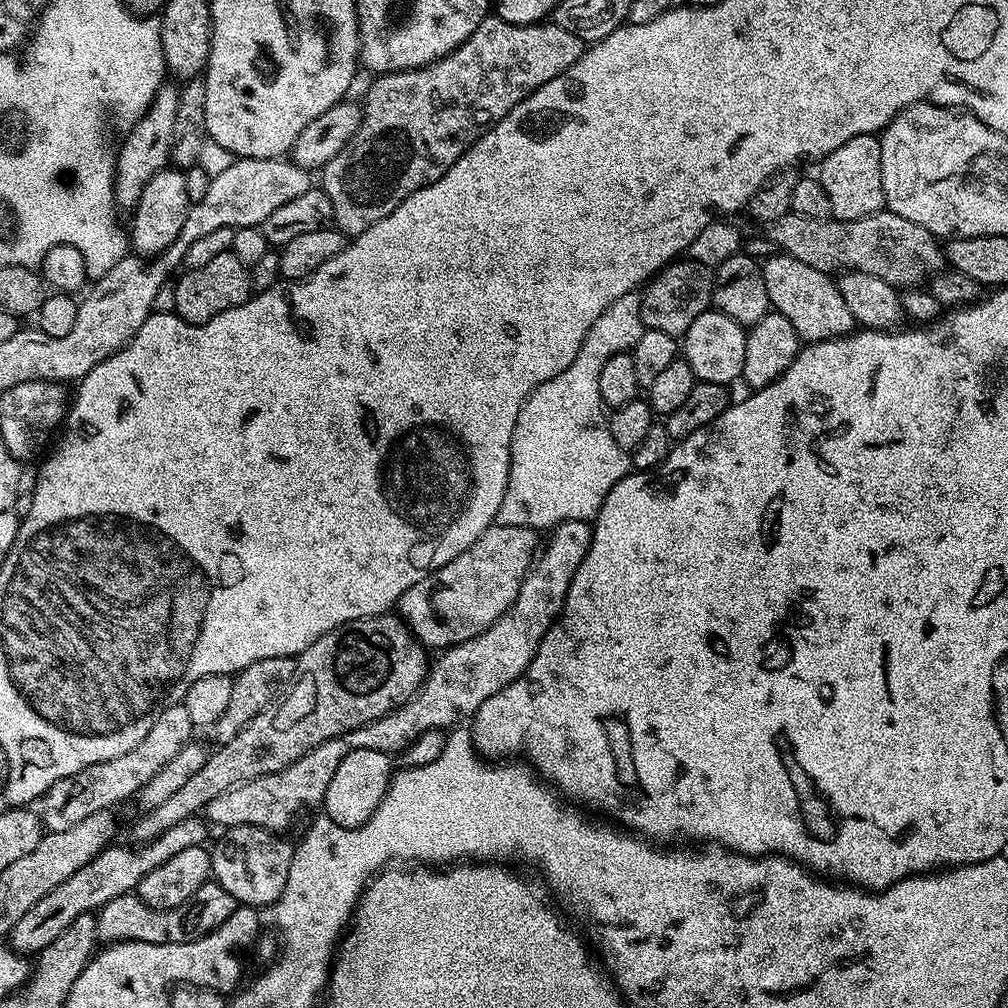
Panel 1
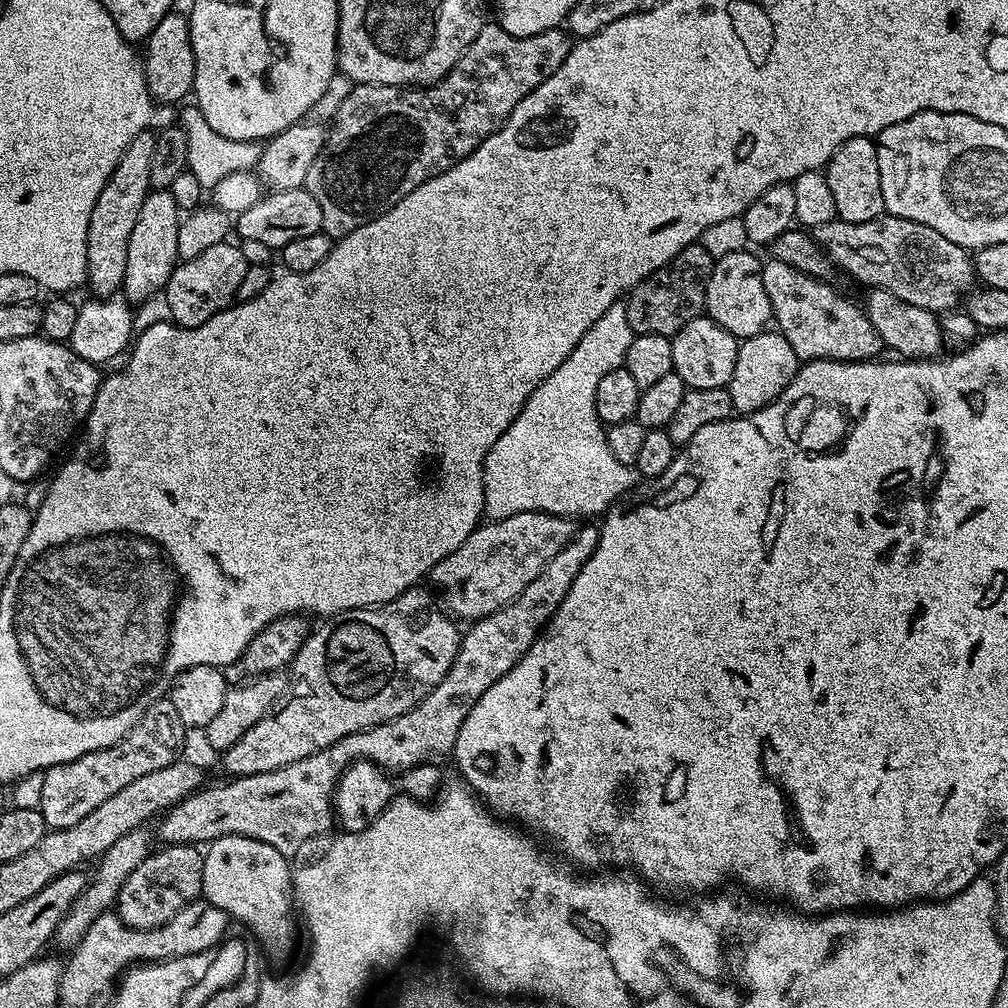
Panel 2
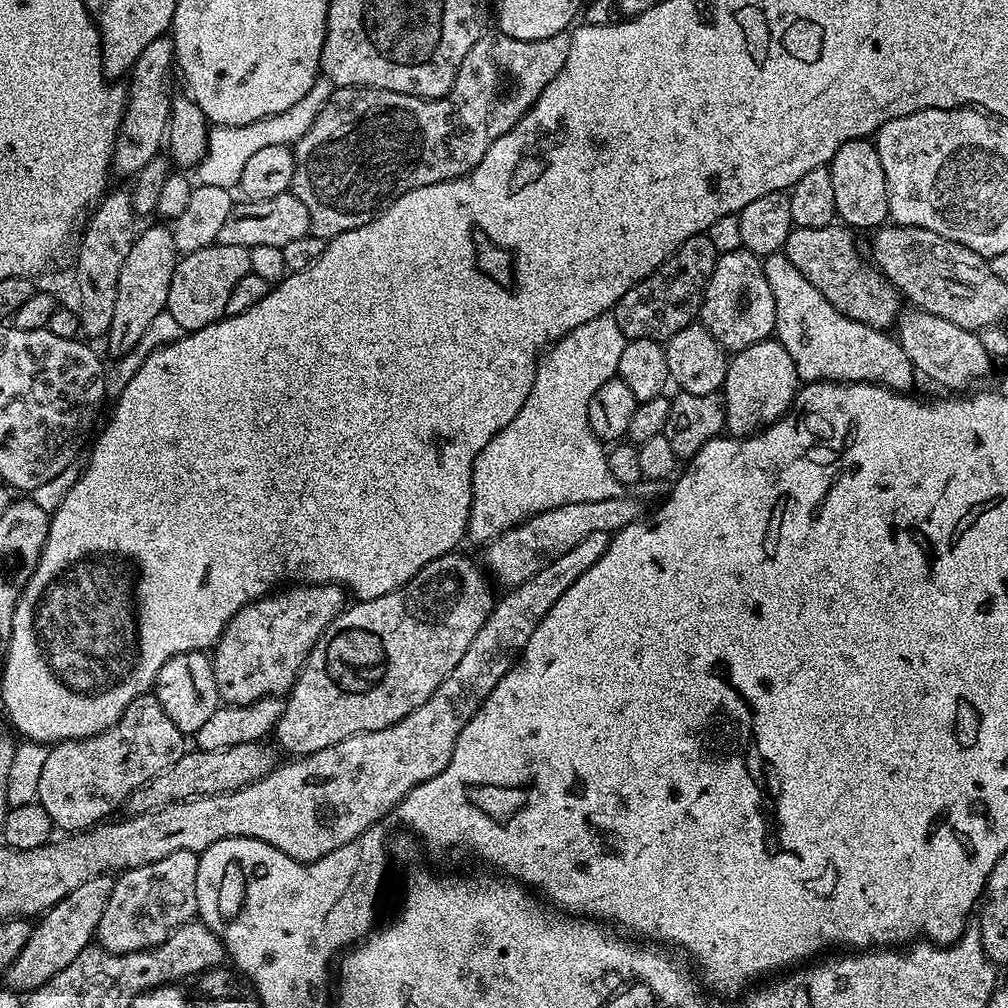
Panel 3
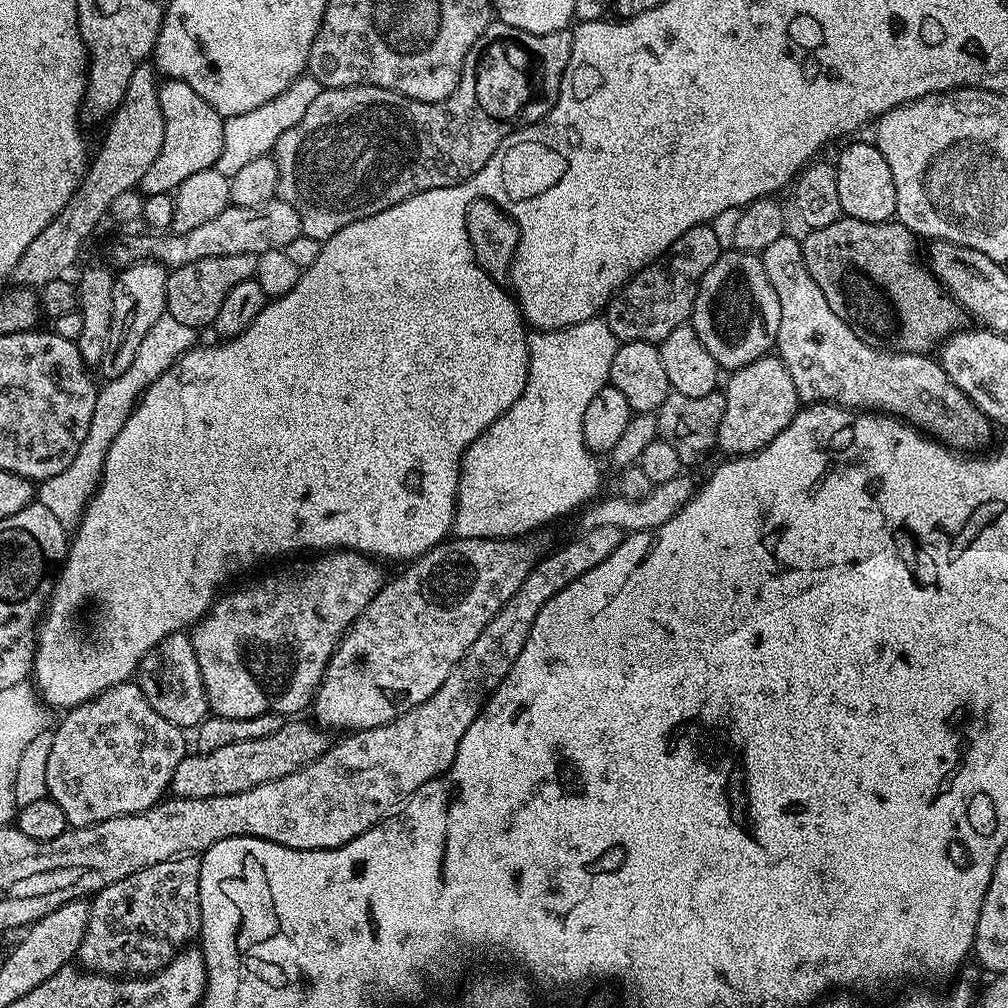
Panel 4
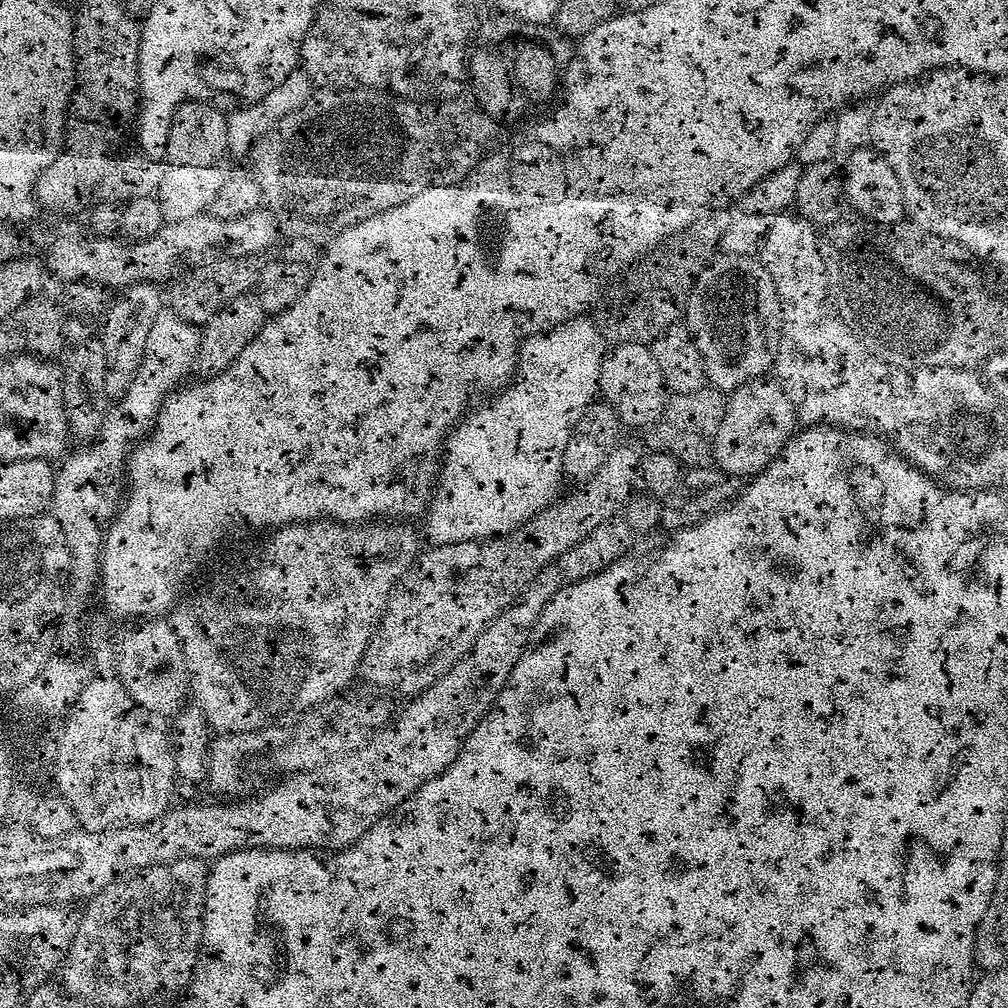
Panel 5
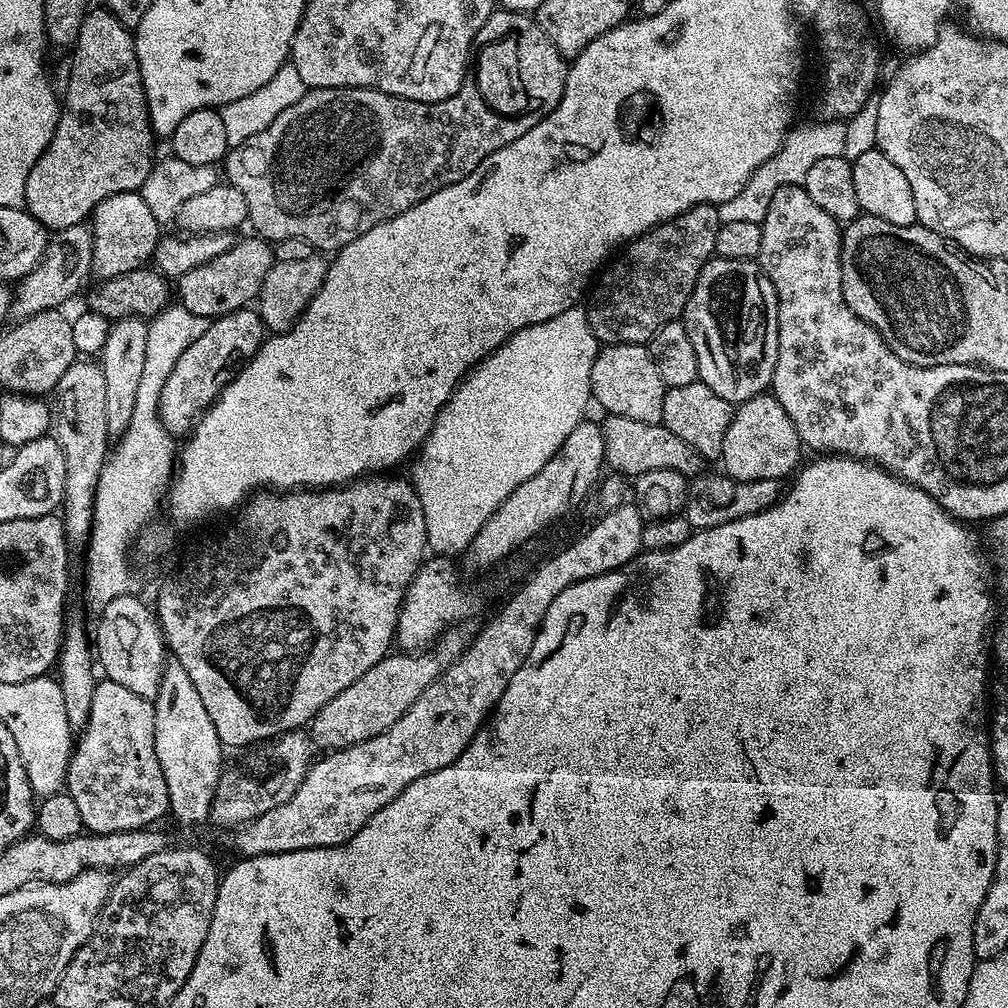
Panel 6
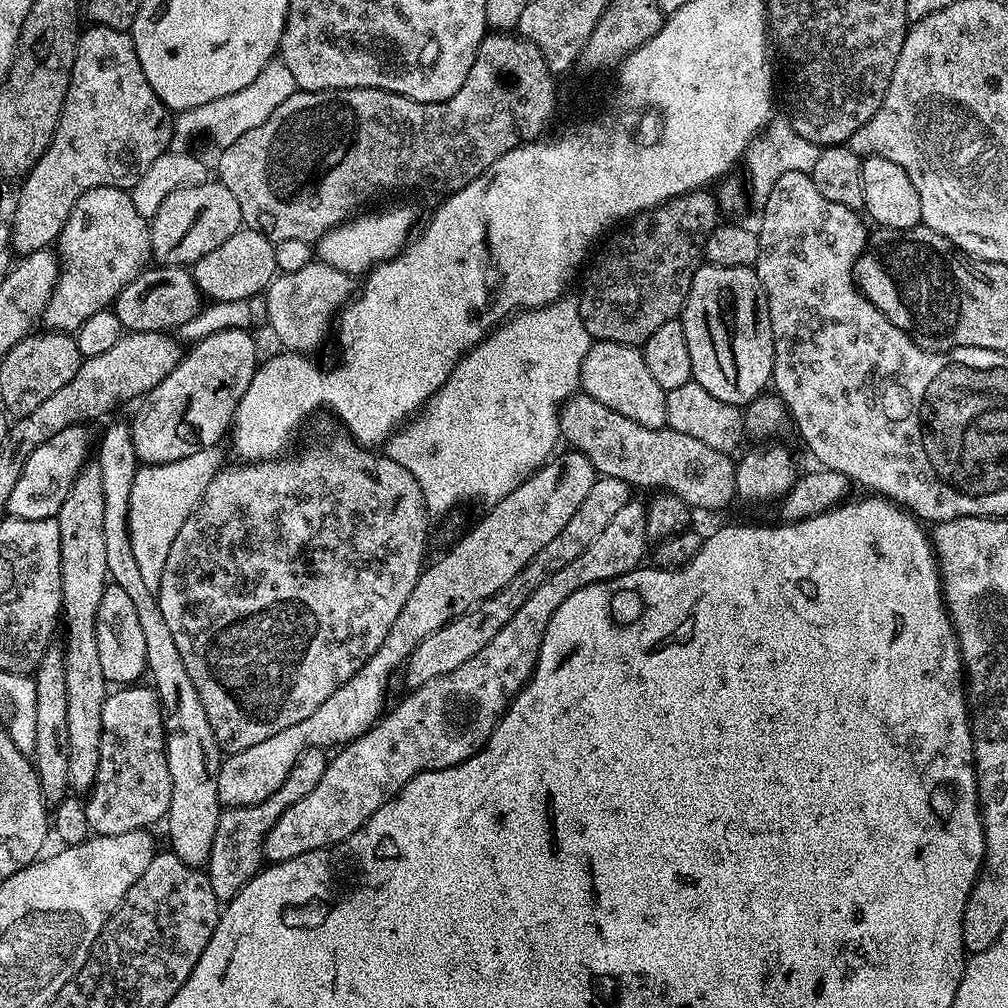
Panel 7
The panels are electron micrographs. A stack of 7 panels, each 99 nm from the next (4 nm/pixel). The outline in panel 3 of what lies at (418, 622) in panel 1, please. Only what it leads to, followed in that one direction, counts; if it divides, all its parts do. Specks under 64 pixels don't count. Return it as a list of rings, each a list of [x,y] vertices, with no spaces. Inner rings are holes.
[[[625,494],[614,498],[602,498],[602,502],[570,502],[554,510],[539,512],[522,523],[515,524],[510,530],[489,542],[483,549],[483,563],[486,568],[488,563],[487,571],[497,585],[505,584],[503,587],[511,590],[534,578],[538,570],[546,570],[546,566],[550,566],[554,558],[562,558],[562,554],[574,550],[574,546],[578,546],[578,542],[583,542],[589,534],[615,534],[630,526],[635,520],[641,519],[646,509],[639,503],[643,504],[635,495]]]

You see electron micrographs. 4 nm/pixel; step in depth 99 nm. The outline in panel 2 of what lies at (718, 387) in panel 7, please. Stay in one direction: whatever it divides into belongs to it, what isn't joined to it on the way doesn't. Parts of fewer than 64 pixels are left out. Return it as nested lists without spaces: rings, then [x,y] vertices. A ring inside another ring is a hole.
[[[752,250],[726,254],[725,256],[715,257],[712,273],[706,282],[706,298],[704,299],[704,312],[722,330],[730,330],[730,334],[736,336],[737,341],[749,340],[751,336],[757,336],[759,332],[765,331],[772,320],[772,307],[770,298],[766,298],[766,286],[762,286],[760,269],[762,267],[761,257],[756,257]]]

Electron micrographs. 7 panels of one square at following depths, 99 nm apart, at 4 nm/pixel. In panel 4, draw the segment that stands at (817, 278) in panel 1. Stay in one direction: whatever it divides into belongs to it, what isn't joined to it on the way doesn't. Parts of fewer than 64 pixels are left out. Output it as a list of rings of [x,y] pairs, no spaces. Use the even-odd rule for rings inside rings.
[[[791,234],[778,238],[778,242],[766,246],[762,254],[766,278],[774,286],[774,294],[778,294],[778,306],[782,306],[782,318],[776,335],[775,351],[780,361],[790,370],[790,378],[794,382],[794,390],[798,390],[801,401],[808,404],[838,404],[842,408],[857,410],[875,410],[905,420],[921,432],[929,435],[941,444],[955,448],[965,454],[984,450],[993,443],[993,421],[986,413],[978,410],[974,402],[942,370],[939,359],[919,352],[886,352],[871,348],[834,310],[830,310],[830,302],[826,302],[826,294],[818,290],[818,282],[810,278],[806,270],[806,262],[802,258],[801,241],[795,240]]]

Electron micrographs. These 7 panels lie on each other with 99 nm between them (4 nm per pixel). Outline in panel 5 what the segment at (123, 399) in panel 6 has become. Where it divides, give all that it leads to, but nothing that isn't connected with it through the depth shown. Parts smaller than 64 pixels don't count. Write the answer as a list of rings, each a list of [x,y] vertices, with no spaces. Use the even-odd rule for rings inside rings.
[[[131,284],[111,301],[103,317],[104,333],[102,339],[106,350],[106,394],[109,398],[118,398],[130,390],[138,366],[142,366],[142,354],[146,354],[146,338],[154,318],[158,318],[160,309],[165,307],[166,300],[160,297],[161,289],[155,284]]]

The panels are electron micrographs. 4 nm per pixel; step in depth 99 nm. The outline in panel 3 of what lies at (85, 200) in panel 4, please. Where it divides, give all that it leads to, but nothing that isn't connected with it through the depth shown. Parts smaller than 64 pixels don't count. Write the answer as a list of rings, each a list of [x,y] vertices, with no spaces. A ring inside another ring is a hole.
[[[165,34],[154,38],[154,42],[150,42],[150,46],[146,46],[146,50],[142,50],[142,54],[138,54],[138,58],[134,62],[132,71],[126,80],[124,118],[120,123],[120,130],[116,135],[116,145],[112,151],[111,171],[115,175],[117,172],[120,176],[128,176],[127,178],[135,177],[136,173],[142,170],[142,166],[146,166],[146,162],[150,162],[150,158],[161,155],[162,149],[166,144],[166,137],[169,133],[171,102],[174,97],[172,72],[174,76],[175,68],[176,51],[174,50],[174,42],[171,35]]]

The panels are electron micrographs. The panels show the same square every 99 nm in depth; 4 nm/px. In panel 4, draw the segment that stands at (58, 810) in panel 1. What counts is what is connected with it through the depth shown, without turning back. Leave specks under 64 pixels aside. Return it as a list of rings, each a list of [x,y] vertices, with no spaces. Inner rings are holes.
[[[129,682],[107,688],[77,708],[67,709],[61,716],[64,717],[61,720],[59,717],[51,733],[52,745],[44,760],[44,784],[48,787],[47,799],[62,806],[69,829],[93,828],[98,822],[106,822],[110,818],[133,816],[150,810],[165,799],[174,770],[178,770],[178,762],[182,762],[190,744],[184,741],[185,729],[174,726],[174,722],[166,722],[166,718],[162,718],[162,714],[146,702],[139,683]]]

